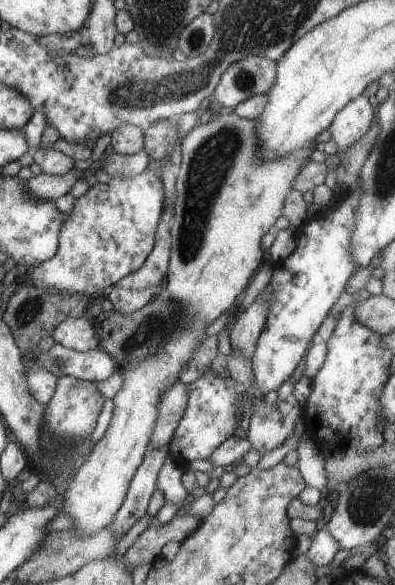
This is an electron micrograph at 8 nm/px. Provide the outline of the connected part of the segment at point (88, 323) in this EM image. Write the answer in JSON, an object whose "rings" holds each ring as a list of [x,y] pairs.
{"rings":[[[66,318],[53,331],[55,343],[79,352],[87,352],[99,348],[98,328],[90,319]]]}

